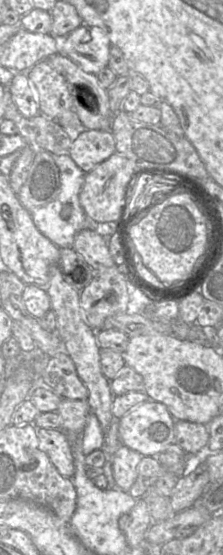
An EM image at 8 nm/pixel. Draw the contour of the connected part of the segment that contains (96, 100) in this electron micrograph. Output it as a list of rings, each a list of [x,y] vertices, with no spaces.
[[[61,53],[49,56],[46,60],[65,78],[73,100],[73,110],[84,127],[87,130],[110,131],[114,114],[109,107],[107,89],[100,85],[97,75],[83,71],[75,62]]]

